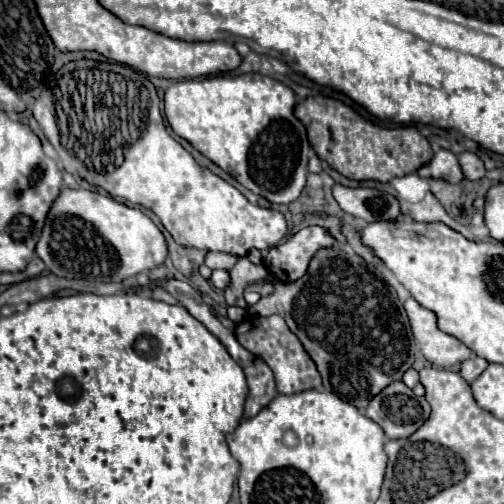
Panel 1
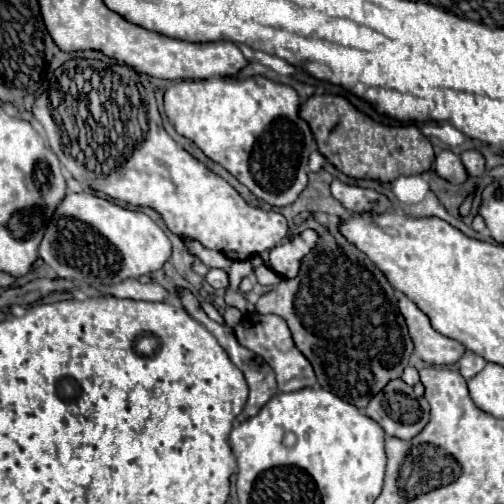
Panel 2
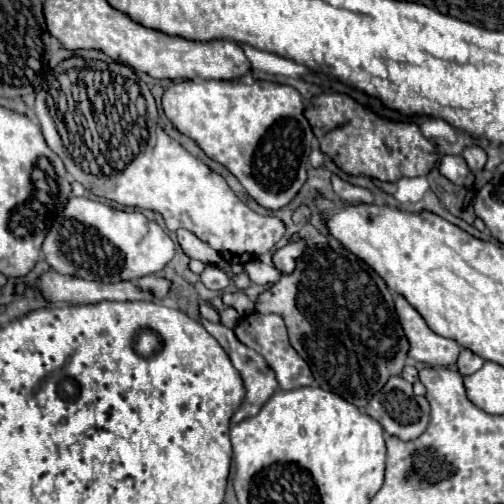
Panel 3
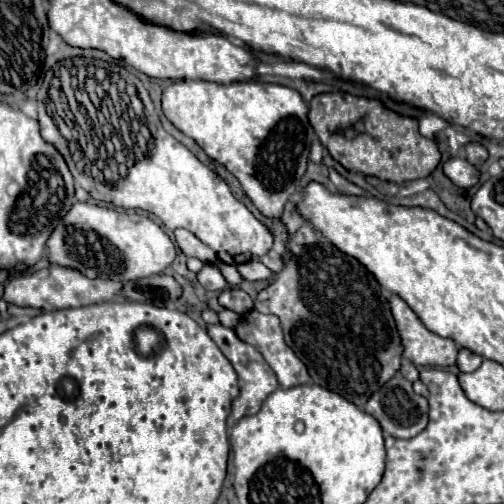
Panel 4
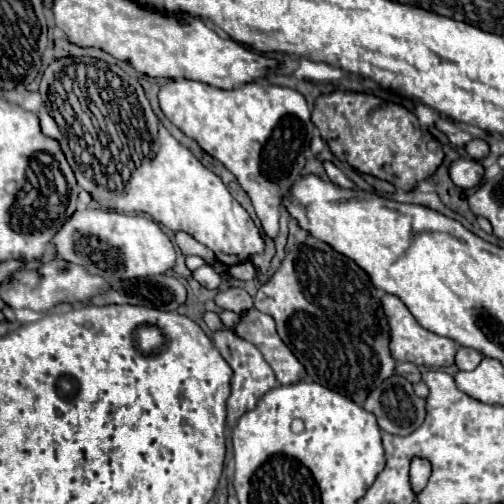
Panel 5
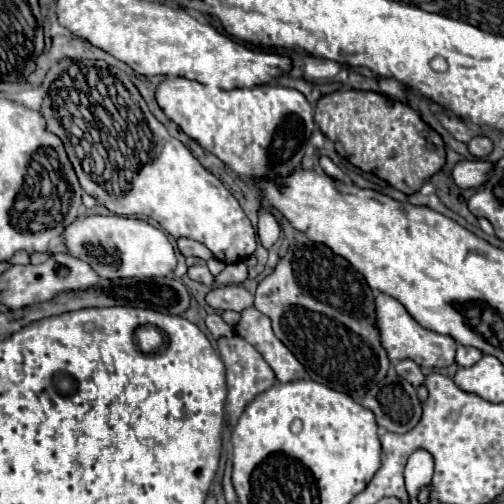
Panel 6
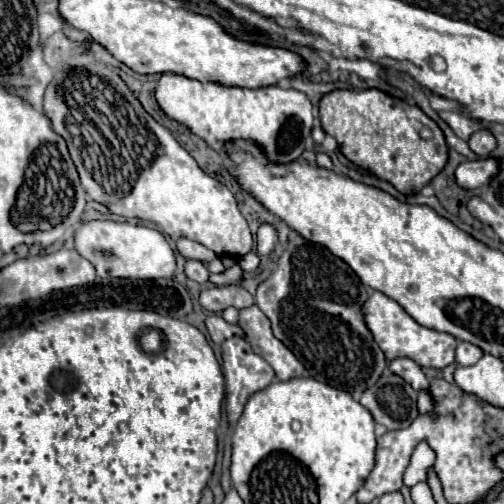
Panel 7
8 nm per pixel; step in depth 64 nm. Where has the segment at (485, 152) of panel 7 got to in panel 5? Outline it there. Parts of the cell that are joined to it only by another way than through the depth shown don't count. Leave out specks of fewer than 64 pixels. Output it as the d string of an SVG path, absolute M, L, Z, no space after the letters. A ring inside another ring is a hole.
M478 138L476 140L470 140L466 144L466 152L468 152L468 156L472 160L482 160L482 158L488 156L488 144L484 140L478 140Z

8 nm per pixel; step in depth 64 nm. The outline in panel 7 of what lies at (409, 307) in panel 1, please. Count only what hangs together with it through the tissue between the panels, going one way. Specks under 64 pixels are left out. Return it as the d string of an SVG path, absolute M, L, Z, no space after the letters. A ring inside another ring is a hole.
M374 292L364 304L364 320L388 360L406 356L422 368L446 368L454 362L454 350L458 346L458 340L454 336L420 326L398 302L394 302L382 292Z

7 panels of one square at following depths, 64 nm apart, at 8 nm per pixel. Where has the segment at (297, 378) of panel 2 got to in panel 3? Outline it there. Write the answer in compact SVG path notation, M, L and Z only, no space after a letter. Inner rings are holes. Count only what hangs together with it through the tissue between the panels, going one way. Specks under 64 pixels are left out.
M254 312L254 314L250 314L250 316L244 316L244 318L238 322L238 326L234 328L234 332L236 332L236 338L238 338L244 346L248 346L248 348L260 352L260 354L266 358L268 366L276 372L276 380L278 380L278 384L280 384L282 390L294 390L294 388L310 386L310 384L314 382L314 376L312 376L308 364L306 364L306 362L298 356L298 352L292 348L292 344L290 344L290 340L288 340L286 324L284 324L284 320L282 320L278 314L266 314L266 316L264 316L264 314Z

